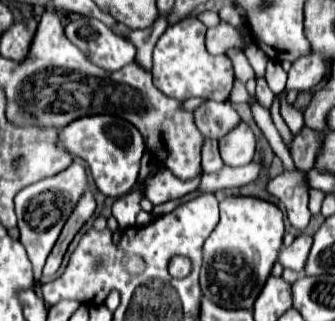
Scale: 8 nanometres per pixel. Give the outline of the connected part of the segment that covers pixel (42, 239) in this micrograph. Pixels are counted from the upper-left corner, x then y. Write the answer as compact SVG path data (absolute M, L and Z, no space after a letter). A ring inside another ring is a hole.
M72 163L68 169L64 169L62 173L42 179L38 183L28 185L26 189L22 189L16 195L16 215L18 215L18 229L20 229L20 243L26 249L26 255L32 263L34 269L34 279L38 281L42 275L42 267L46 257L50 255L66 219L70 217L76 201L80 199L80 195L86 191L88 185L88 177L86 177L86 169L80 163Z

